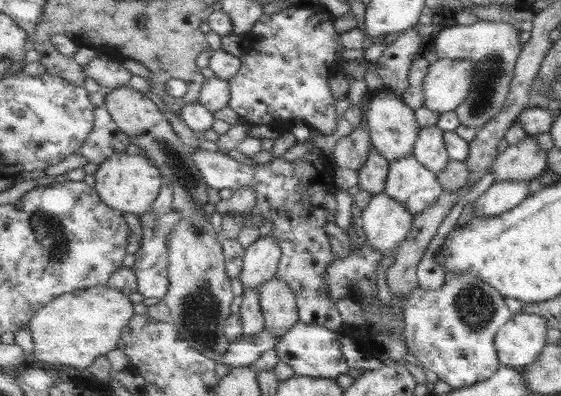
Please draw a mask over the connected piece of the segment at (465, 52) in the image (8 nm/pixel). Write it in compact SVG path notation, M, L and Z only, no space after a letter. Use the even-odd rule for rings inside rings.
M478 20L473 25L446 26L431 42L440 59L469 60L477 68L474 78L479 81L471 95L455 111L461 124L480 130L504 108L516 73L517 60L523 49L518 25L509 22Z

